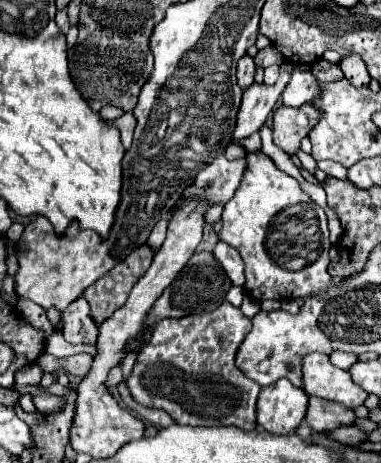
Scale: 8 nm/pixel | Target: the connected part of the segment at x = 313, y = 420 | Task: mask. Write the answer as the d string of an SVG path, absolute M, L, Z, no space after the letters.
M310 398L308 400L308 410L306 410L306 424L316 430L334 430L336 426L342 424L352 424L354 422L354 412L342 404L326 402L322 398Z

